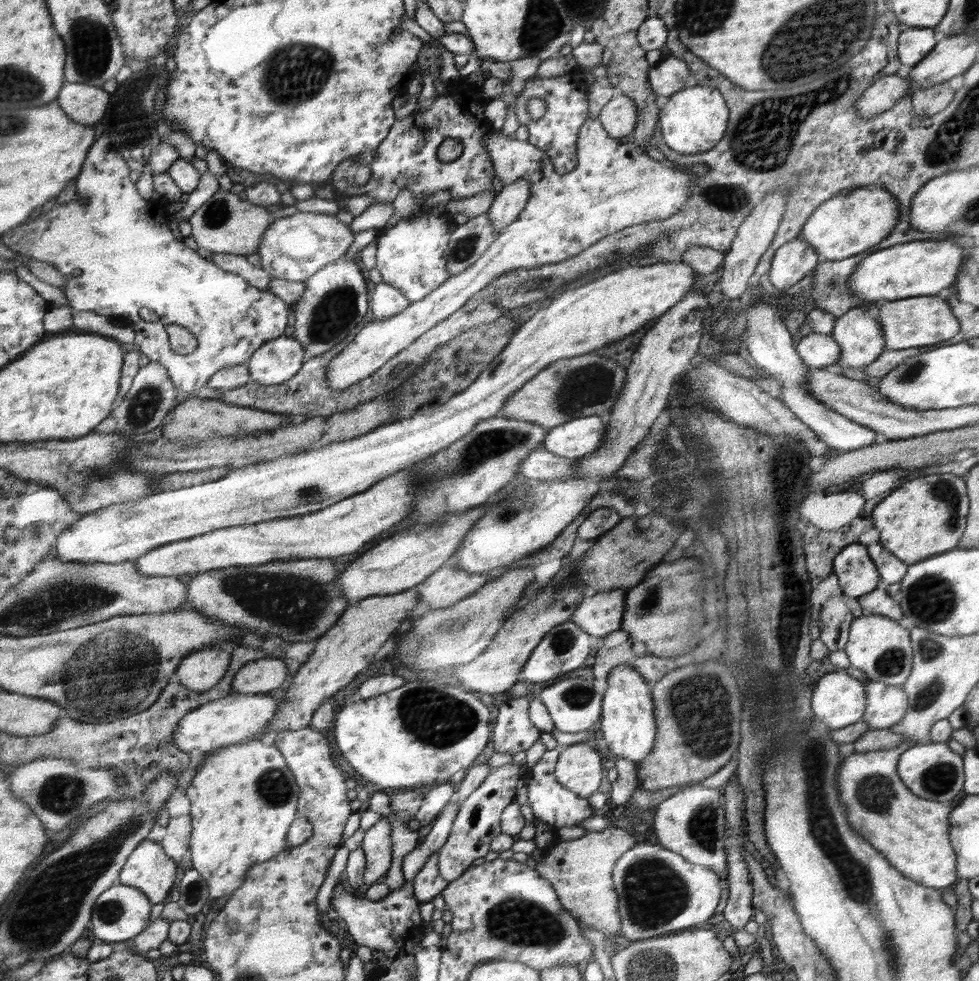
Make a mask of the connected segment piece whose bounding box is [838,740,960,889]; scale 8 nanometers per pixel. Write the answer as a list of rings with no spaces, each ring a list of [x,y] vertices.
[[[904,740],[891,749],[853,753],[844,759],[839,766],[838,789],[839,798],[846,806],[846,815],[850,824],[868,839],[876,849],[882,851],[891,861],[896,870],[902,871],[908,878],[914,879],[924,886],[945,889],[956,882],[958,859],[950,841],[950,814],[959,804],[957,797],[951,802],[932,802],[930,799],[920,798],[900,778],[898,771],[899,758],[907,749],[917,745],[917,742]]]

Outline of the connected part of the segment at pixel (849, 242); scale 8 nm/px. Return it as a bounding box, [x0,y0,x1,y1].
[798,186,899,261]

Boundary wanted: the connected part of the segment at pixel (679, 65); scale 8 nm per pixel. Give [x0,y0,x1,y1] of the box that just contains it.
[650,57,691,105]

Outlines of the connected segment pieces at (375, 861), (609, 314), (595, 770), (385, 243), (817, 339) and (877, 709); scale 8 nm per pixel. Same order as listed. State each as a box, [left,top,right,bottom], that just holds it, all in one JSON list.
[[361,817,394,886],[57,260,698,564],[555,742,604,799],[376,212,451,302],[796,332,841,369],[862,681,909,729]]

